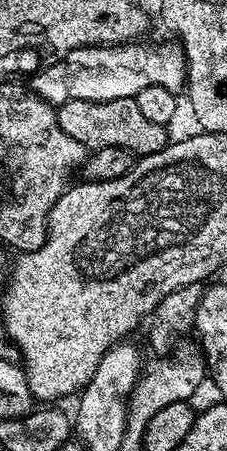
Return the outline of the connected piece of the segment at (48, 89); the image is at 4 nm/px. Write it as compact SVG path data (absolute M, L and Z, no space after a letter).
M144 43L103 44L99 48L80 48L64 53L54 64L33 76L31 90L48 104L60 106L72 100L111 102L115 98L136 99L140 90L148 86L162 86L182 93L187 84L188 68L185 52L179 44L143 46Z

